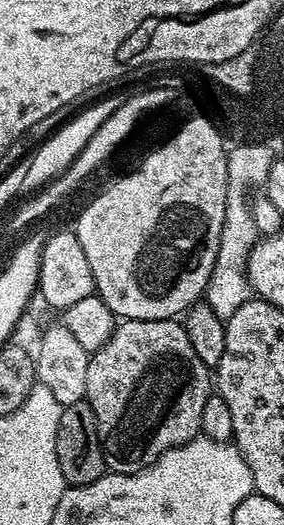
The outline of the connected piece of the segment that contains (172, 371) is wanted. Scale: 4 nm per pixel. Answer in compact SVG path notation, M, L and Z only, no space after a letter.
M122 320L114 329L110 336L110 341L104 346L100 346L92 353L88 362L88 380L85 403L92 406L92 414L96 414L96 426L98 427L98 437L102 443L102 453L106 459L107 469L120 474L136 474L148 466L152 466L168 450L172 450L181 444L187 444L199 435L202 426L202 415L204 414L204 402L212 395L212 372L206 367L204 362L192 350L192 342L188 342L185 323L173 320Z

